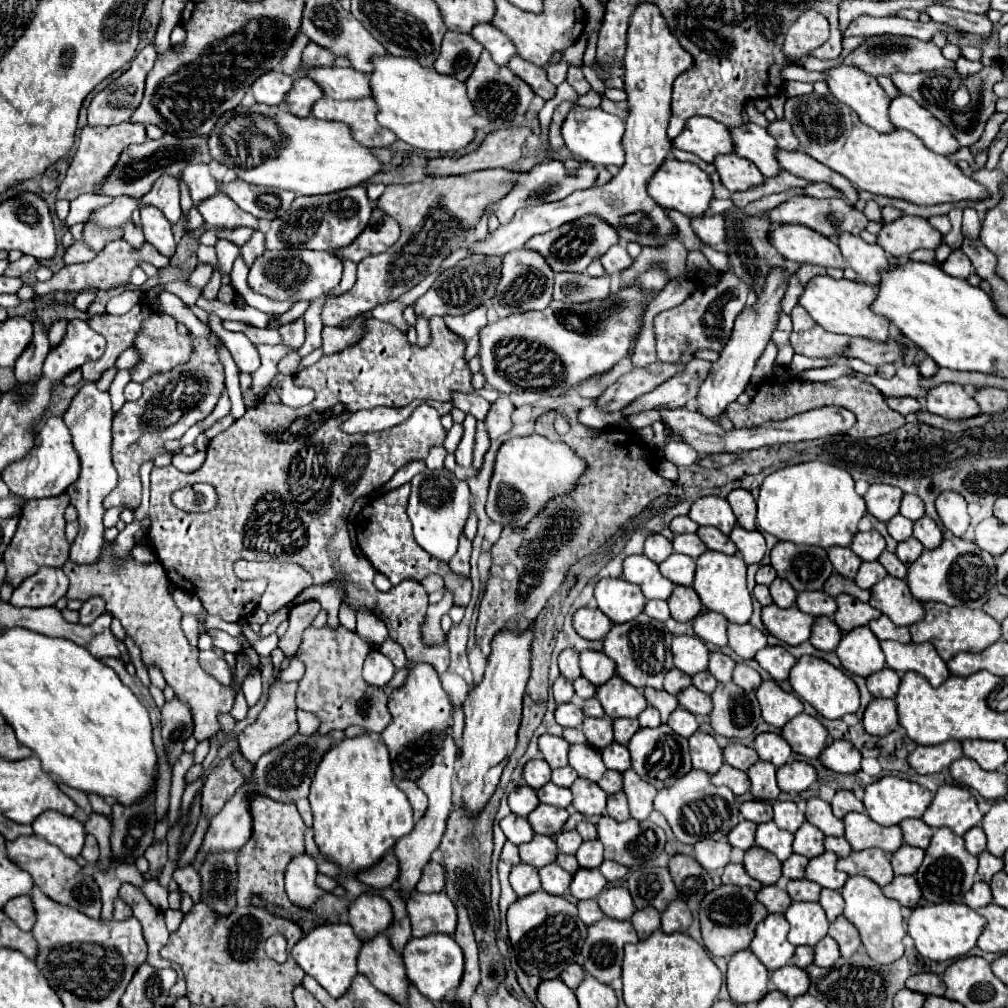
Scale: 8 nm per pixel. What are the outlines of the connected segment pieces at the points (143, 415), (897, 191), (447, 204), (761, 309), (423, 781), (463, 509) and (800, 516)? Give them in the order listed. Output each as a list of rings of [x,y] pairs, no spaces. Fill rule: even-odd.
[[[196,340],[196,356],[188,364],[166,372],[164,376],[154,376],[146,380],[144,392],[136,402],[124,402],[120,412],[114,416],[112,424],[112,462],[118,470],[118,486],[104,498],[104,508],[122,506],[128,510],[136,510],[142,500],[142,482],[140,482],[140,466],[156,456],[164,454],[164,442],[182,438],[184,432],[206,418],[222,390],[224,390],[224,368],[216,356],[216,342],[212,340]]]
[[[812,92],[786,98],[784,118],[792,124],[792,132],[798,136],[802,152],[846,176],[858,190],[904,198],[922,206],[956,200],[982,200],[988,196],[988,190],[982,184],[968,178],[946,156],[928,150],[912,132],[896,128],[888,134],[880,134],[862,124],[856,112],[830,94]]]
[[[496,168],[478,170],[462,176],[428,178],[414,184],[390,184],[384,194],[374,202],[400,224],[400,238],[396,244],[378,256],[368,256],[358,264],[358,280],[352,290],[340,296],[328,296],[322,306],[322,324],[338,326],[342,320],[360,316],[378,304],[400,298],[412,286],[422,282],[428,274],[436,272],[442,262],[466,240],[466,232],[480,222],[486,208],[500,202],[524,172]]]
[[[788,264],[788,268],[782,268],[782,266],[772,268],[768,278],[766,278],[766,282],[764,282],[762,294],[758,296],[756,304],[754,306],[746,306],[738,314],[734,330],[732,330],[732,336],[730,336],[728,344],[724,346],[724,350],[720,352],[720,358],[714,362],[708,378],[700,386],[700,392],[698,392],[696,402],[694,402],[696,410],[702,412],[706,418],[714,420],[716,416],[720,416],[724,412],[724,408],[730,402],[734,402],[746,390],[746,384],[750,382],[750,376],[752,376],[752,370],[754,370],[754,364],[758,362],[758,358],[766,350],[766,344],[770,342],[772,332],[778,326],[778,316],[782,312],[780,304],[782,304],[784,294],[786,294],[786,290],[790,286],[790,280],[794,278],[796,268],[798,268],[798,264]]]
[[[446,738],[440,752],[436,754],[434,758],[434,764],[432,768],[428,768],[424,772],[424,776],[416,782],[422,792],[428,796],[428,810],[426,814],[416,822],[414,830],[400,838],[396,844],[394,844],[394,854],[398,858],[398,864],[400,864],[400,876],[398,876],[398,888],[400,892],[404,892],[404,896],[408,896],[418,880],[420,880],[420,874],[422,874],[422,868],[430,862],[430,854],[438,848],[442,836],[444,836],[444,830],[446,830],[446,820],[448,820],[448,814],[450,814],[450,808],[452,808],[452,776],[454,776],[454,760],[456,760],[456,744],[452,738]]]
[[[446,468],[442,470],[424,470],[412,478],[412,494],[408,500],[408,518],[414,526],[416,542],[434,558],[448,562],[458,548],[458,538],[464,530],[464,524],[470,514],[470,490],[468,484],[456,480]]]
[[[804,462],[784,466],[768,474],[760,486],[758,528],[778,540],[822,548],[850,546],[864,514],[866,504],[864,498],[856,494],[852,476],[832,464]]]

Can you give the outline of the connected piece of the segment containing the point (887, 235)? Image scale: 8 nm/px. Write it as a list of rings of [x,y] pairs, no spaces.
[[[902,216],[890,224],[884,224],[878,234],[878,244],[896,258],[902,254],[912,254],[918,248],[934,250],[940,240],[940,232],[920,216]]]

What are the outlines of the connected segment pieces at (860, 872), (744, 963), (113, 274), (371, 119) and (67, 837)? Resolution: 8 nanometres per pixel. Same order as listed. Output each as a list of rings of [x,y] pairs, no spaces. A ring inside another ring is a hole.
[[[876,848],[874,850],[852,852],[850,856],[840,858],[836,868],[846,872],[848,876],[854,876],[854,874],[856,876],[866,876],[880,886],[886,886],[894,878],[888,854],[884,854],[882,850],[876,850]]]
[[[740,950],[728,960],[726,986],[736,1004],[758,1002],[768,992],[768,970],[750,950]]]
[[[118,238],[118,240],[112,240],[108,242],[98,254],[94,260],[90,262],[82,262],[82,264],[68,264],[64,266],[60,272],[56,272],[50,280],[45,282],[36,282],[36,294],[38,296],[46,296],[46,294],[52,294],[52,292],[82,292],[82,290],[88,290],[88,288],[94,288],[94,290],[112,290],[112,288],[124,288],[130,284],[130,274],[136,266],[140,266],[142,262],[150,262],[152,266],[156,268],[166,268],[170,264],[170,260],[166,256],[162,256],[152,244],[142,244],[140,248],[134,248],[130,246],[124,238]]]
[[[324,96],[310,108],[310,116],[348,124],[354,140],[358,140],[366,148],[384,148],[396,140],[394,132],[382,128],[376,122],[376,102],[372,98],[332,100]]]
[[[56,810],[42,812],[32,822],[32,828],[36,836],[52,842],[70,858],[76,858],[84,846],[84,824],[74,816],[64,816]]]

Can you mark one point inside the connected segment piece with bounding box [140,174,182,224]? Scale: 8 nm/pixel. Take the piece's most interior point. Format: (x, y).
(165, 194)

